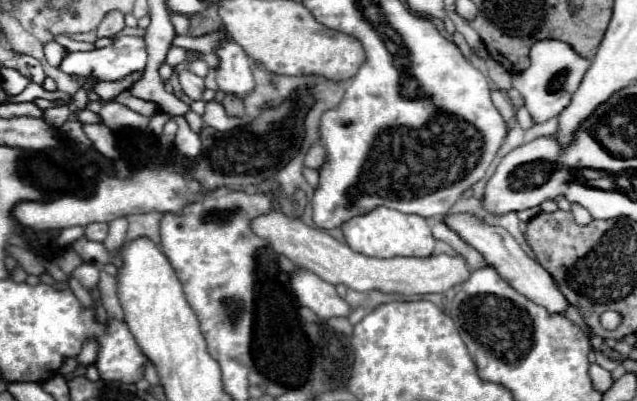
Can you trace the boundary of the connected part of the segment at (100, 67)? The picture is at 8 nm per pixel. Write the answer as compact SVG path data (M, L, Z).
M139 34L115 36L111 46L89 50L89 52L69 52L59 66L67 74L97 78L97 80L119 80L121 74L143 72L147 62L145 38Z

